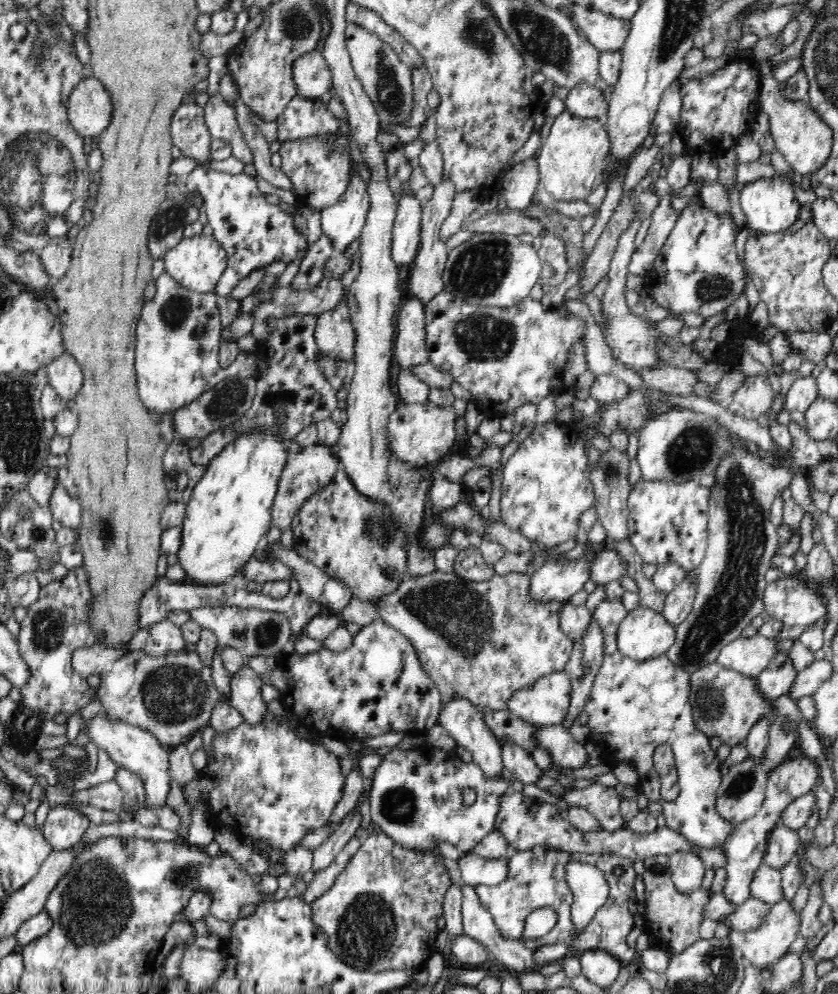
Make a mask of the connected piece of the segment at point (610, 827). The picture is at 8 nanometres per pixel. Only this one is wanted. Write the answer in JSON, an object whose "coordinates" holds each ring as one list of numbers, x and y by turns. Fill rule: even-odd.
{"coordinates":[[593,783,585,788,564,792,561,796,569,806,580,806,599,821,601,829,615,832,626,828,626,823,620,815,621,794,614,787,605,787]]}

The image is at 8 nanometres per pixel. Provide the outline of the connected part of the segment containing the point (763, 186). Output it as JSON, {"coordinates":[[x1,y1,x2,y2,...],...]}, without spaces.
{"coordinates":[[778,174,773,177,758,179,740,186,740,205,746,215,746,226,758,233,783,233,792,226,800,216,802,205,794,197,792,184,780,179]]}

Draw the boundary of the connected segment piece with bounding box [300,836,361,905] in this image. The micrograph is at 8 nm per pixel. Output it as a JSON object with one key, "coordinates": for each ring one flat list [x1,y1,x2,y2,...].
{"coordinates":[[356,836,348,840,348,844,340,850,338,856,334,858,334,862,328,868,324,868,324,870,314,874,312,881,307,884,306,891,300,893,301,899,310,905,328,891,337,879,337,876,340,875,349,860,355,855,360,845,359,838]]}

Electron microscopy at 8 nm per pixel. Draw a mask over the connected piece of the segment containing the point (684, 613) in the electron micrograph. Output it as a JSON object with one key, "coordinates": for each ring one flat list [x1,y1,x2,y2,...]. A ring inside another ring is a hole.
{"coordinates":[[687,577,672,592,665,597,663,617,674,627,682,624,691,613,691,608,696,596,696,577,691,583]]}

